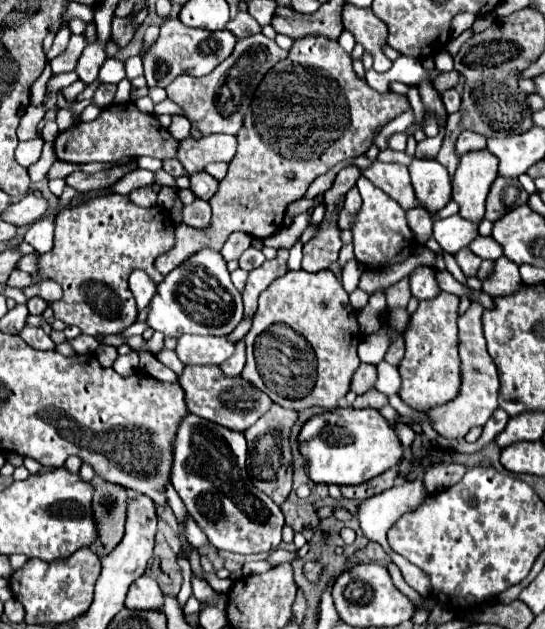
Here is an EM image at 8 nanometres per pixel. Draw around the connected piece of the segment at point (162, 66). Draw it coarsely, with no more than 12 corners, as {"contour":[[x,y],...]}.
{"contour":[[160,25],[142,53],[146,95],[182,73],[206,75],[236,45],[230,31]]}

